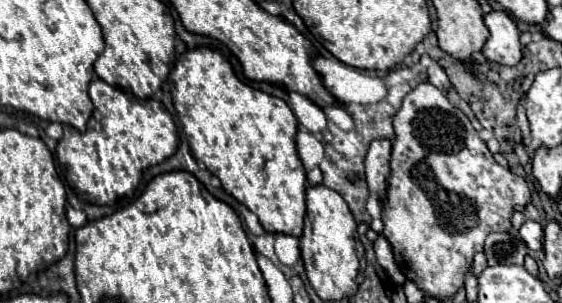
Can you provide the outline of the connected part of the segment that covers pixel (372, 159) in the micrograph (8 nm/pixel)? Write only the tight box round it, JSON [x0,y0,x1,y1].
[366,138,390,198]

